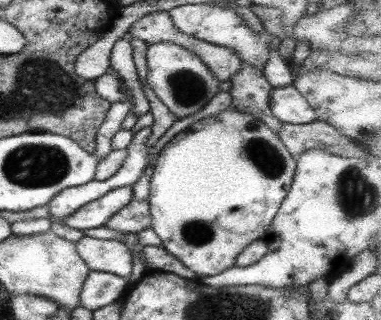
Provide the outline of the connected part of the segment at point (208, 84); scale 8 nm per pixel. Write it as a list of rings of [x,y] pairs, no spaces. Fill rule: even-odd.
[[[170,42],[148,44],[145,58],[146,84],[176,120],[196,113],[218,92],[218,80],[214,78],[212,72],[206,69],[206,65],[196,54],[192,54],[180,45]]]

